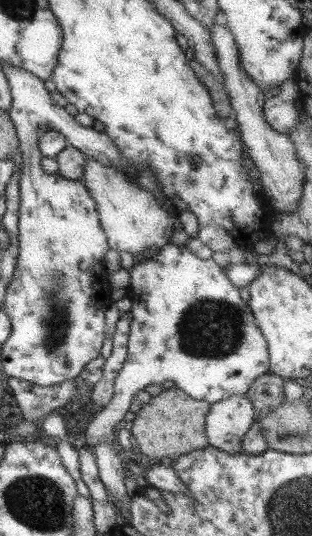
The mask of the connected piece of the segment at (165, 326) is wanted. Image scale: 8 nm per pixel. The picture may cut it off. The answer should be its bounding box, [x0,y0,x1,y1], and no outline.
[78,244,269,472]

